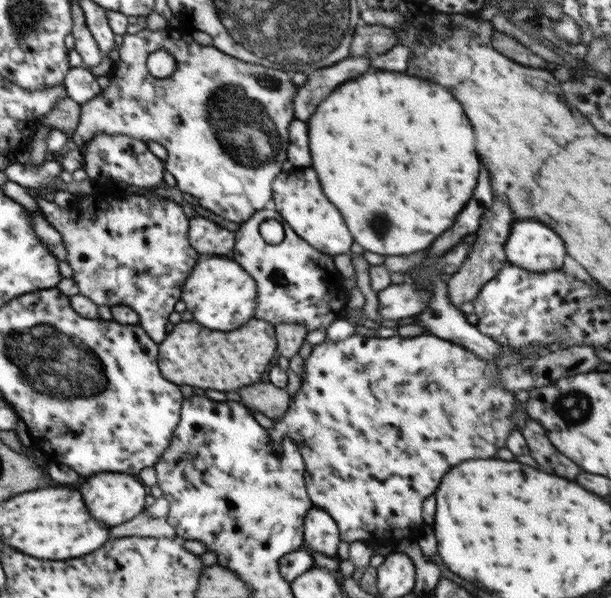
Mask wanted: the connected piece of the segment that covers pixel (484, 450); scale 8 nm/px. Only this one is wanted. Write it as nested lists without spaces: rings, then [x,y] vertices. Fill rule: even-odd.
[[[423,333],[418,336],[403,338],[402,336],[392,336],[389,338],[369,338],[354,334],[345,340],[335,341],[325,340],[312,347],[311,354],[305,359],[303,364],[303,376],[301,385],[295,392],[295,396],[289,404],[289,409],[278,419],[273,420],[273,428],[266,430],[272,446],[277,453],[281,453],[281,443],[285,437],[293,439],[293,442],[300,448],[301,456],[305,463],[305,486],[313,506],[325,510],[337,523],[340,539],[351,543],[353,541],[367,541],[367,539],[383,539],[383,537],[393,537],[393,539],[418,539],[425,531],[425,523],[421,515],[423,501],[435,494],[437,487],[441,484],[442,477],[457,463],[465,459],[487,459],[497,453],[497,449],[506,447],[506,440],[511,430],[519,430],[512,420],[514,411],[520,411],[527,415],[525,402],[516,400],[515,393],[505,391],[501,383],[495,383],[499,370],[521,362],[525,358],[535,358],[561,350],[561,345],[547,345],[539,347],[533,343],[529,349],[519,351],[515,347],[505,347],[501,357],[496,361],[483,361],[481,357],[473,355],[471,351],[446,339],[441,339],[431,333]]]

